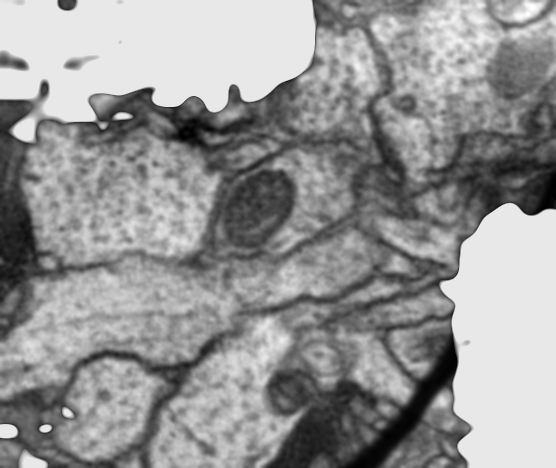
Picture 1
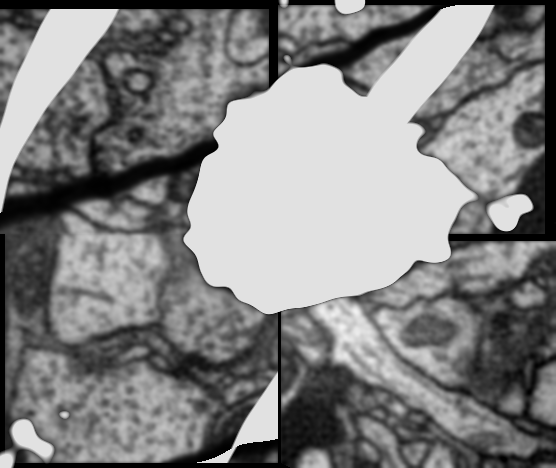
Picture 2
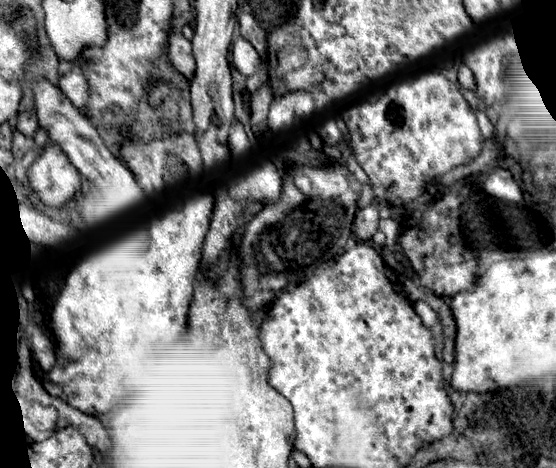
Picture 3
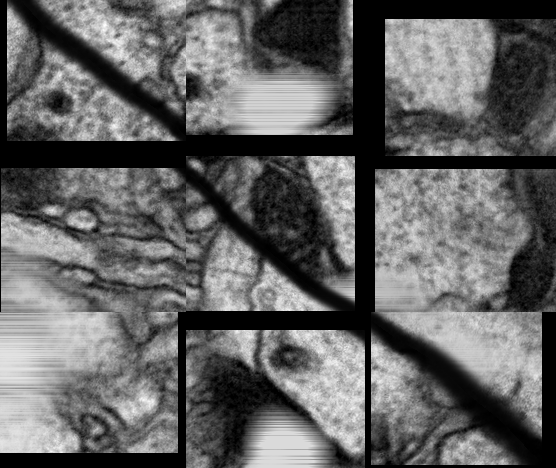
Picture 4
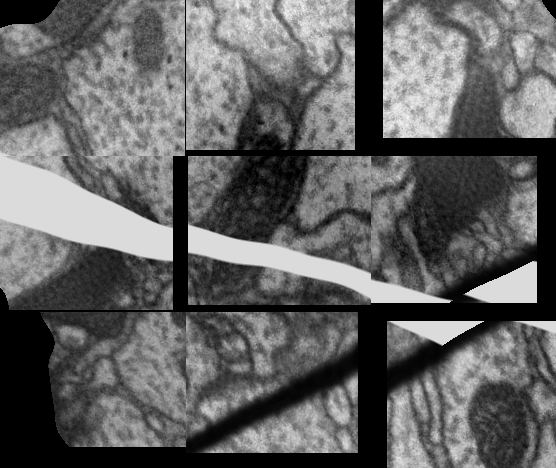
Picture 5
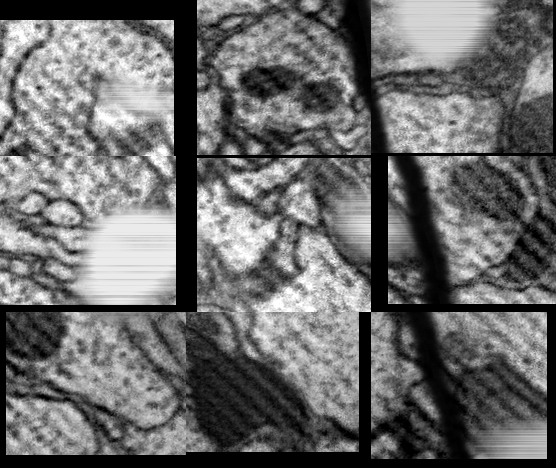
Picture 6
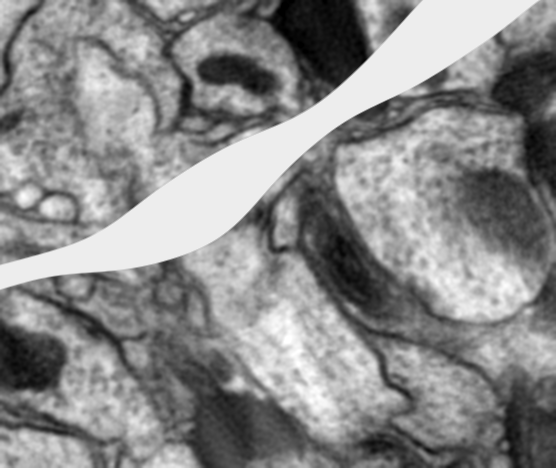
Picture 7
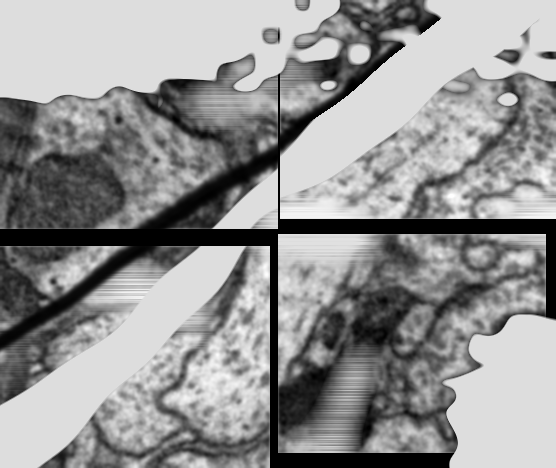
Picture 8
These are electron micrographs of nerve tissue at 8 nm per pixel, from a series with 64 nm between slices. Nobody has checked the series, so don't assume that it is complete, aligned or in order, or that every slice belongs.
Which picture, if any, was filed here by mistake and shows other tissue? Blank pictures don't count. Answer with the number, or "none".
none

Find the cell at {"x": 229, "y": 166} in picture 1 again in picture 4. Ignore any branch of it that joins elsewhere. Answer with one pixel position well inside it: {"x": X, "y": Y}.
{"x": 210, "y": 86}

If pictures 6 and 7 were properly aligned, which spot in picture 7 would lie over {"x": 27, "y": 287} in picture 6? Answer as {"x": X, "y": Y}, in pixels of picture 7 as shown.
{"x": 39, "y": 305}

